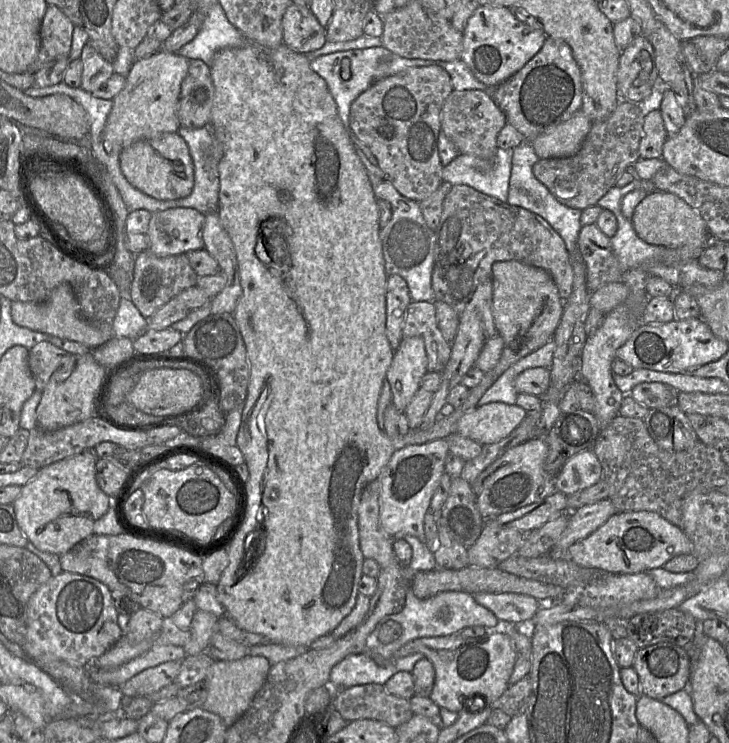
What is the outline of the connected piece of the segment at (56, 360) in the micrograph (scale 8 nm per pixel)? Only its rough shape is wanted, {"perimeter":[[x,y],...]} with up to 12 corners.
{"perimeter":[[49,341],[29,350],[35,389],[43,391],[51,375],[71,353]]}

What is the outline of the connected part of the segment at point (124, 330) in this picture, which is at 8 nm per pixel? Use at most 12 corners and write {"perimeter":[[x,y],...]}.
{"perimeter":[[123,296],[112,321],[114,337],[136,339],[147,319]]}

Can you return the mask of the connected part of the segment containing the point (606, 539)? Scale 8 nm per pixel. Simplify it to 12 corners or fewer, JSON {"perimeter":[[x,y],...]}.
{"perimeter":[[656,512],[615,513],[566,555],[633,574],[693,551]]}

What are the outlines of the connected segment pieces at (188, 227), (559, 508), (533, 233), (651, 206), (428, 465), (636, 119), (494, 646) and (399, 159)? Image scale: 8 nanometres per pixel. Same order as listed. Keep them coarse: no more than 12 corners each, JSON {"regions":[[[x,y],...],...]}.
{"regions":[[[178,207],[152,213],[149,249],[202,250],[205,215]],[[556,490],[533,504],[498,515],[504,528],[527,534],[566,513]],[[468,185],[445,196],[431,285],[486,339],[492,266],[546,270],[565,301],[574,273],[537,214]],[[649,191],[631,222],[667,248],[707,247],[708,227],[678,196]],[[445,438],[396,450],[378,476],[391,538],[425,542]],[[621,100],[580,150],[533,175],[561,204],[597,205],[640,159],[645,106]],[[417,638],[395,657],[433,664],[429,698],[461,713],[495,705],[516,662],[511,638]],[[438,65],[375,82],[349,123],[403,196],[443,182]]]}

